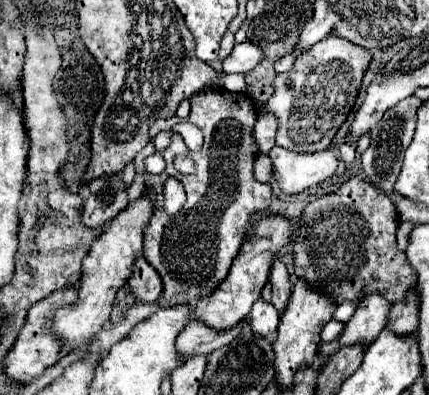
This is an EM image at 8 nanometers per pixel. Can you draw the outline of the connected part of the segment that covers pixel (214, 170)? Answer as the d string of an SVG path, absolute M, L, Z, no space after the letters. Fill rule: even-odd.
M205 92L201 96L195 96L191 100L191 112L187 116L187 122L195 124L201 128L203 136L205 136L205 144L201 148L201 152L189 152L183 138L173 132L171 136L171 144L161 152L167 166L161 174L151 176L145 174L145 190L143 196L147 196L147 192L155 192L155 200L153 200L153 214L149 218L149 222L143 228L143 248L141 254L143 258L159 272L161 280L163 280L163 292L157 300L157 304L161 308L175 308L179 304L187 304L187 306L195 306L201 298L211 296L219 284L227 278L229 270L231 270L231 260L235 260L235 256L239 254L239 248L243 246L243 240L247 236L247 228L251 222L253 214L259 214L263 210L267 210L271 206L271 186L257 182L253 178L253 162L257 158L257 146L253 142L253 124L255 124L257 116L253 110L251 100L245 94L235 94L235 92ZM175 156L189 156L195 162L195 172L193 174L181 174L175 166L173 160ZM167 176L175 176L179 182L183 182L185 192L187 192L187 202L183 206L183 210L179 210L175 216L167 216L163 212L163 182Z

